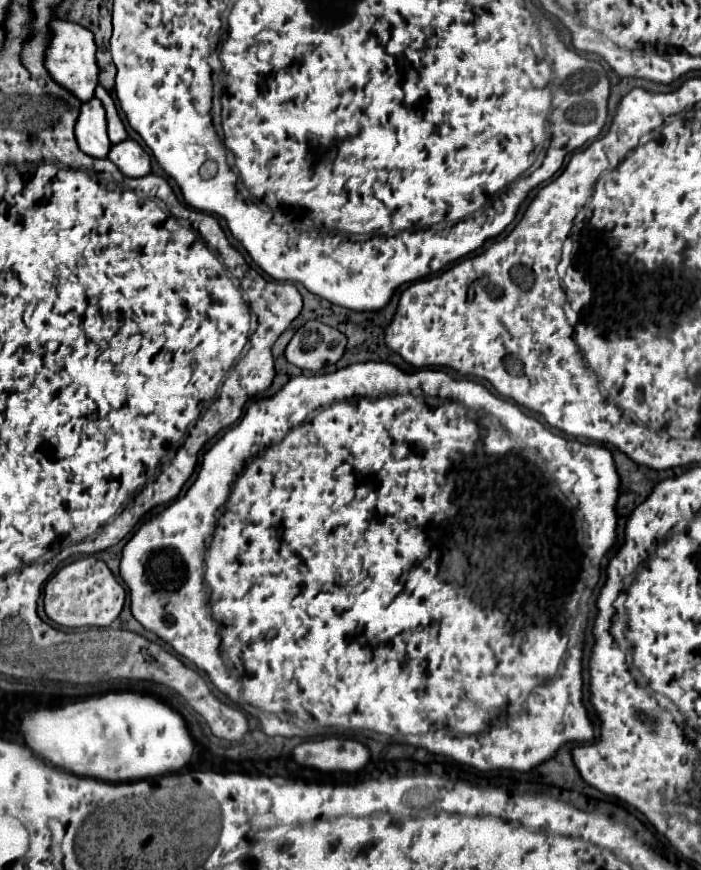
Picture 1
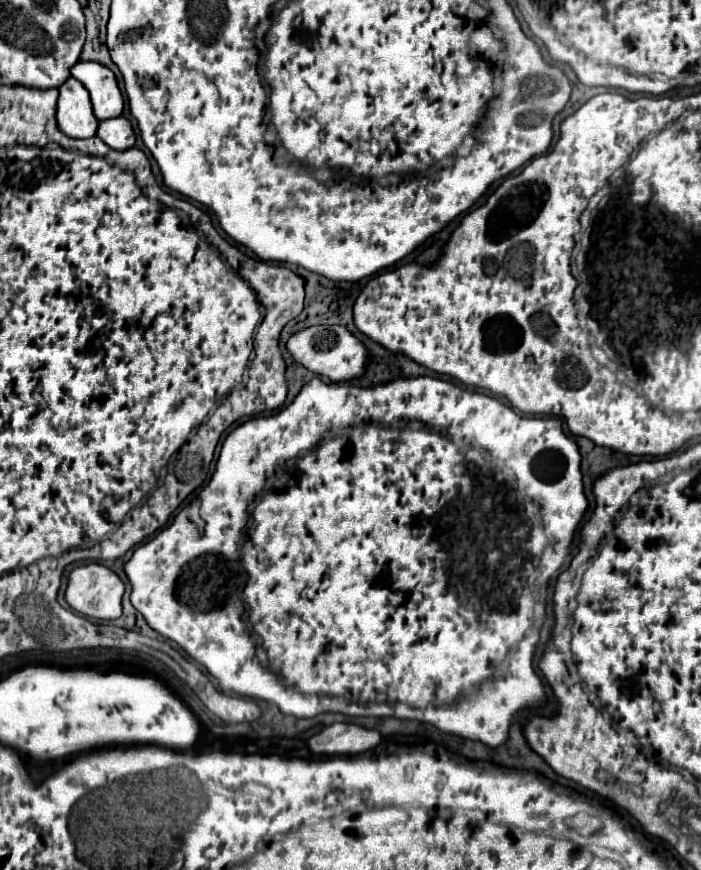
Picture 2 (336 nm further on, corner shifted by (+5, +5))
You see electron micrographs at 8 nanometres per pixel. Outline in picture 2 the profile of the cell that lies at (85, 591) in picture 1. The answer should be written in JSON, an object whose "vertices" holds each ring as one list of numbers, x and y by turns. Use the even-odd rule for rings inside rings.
{"vertices":[[90,562,76,566,70,576,68,576,68,586,66,586,66,602,80,614,88,618,98,618,98,620,116,620,122,614,122,594,124,594,124,584,122,580,106,566]]}

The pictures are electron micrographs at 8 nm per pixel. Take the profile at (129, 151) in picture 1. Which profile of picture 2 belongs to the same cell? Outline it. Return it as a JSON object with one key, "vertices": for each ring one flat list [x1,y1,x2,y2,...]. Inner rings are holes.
{"vertices":[[124,116,100,122,98,138,114,150,130,150,136,146,136,136,130,122]]}

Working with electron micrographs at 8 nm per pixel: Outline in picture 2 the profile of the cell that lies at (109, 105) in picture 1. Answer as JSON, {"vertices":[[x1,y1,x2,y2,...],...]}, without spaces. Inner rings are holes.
{"vertices":[[78,62,72,68,72,76,80,80,84,88,90,92,94,114,98,120,116,118,122,114,124,100,112,70,98,62]]}

